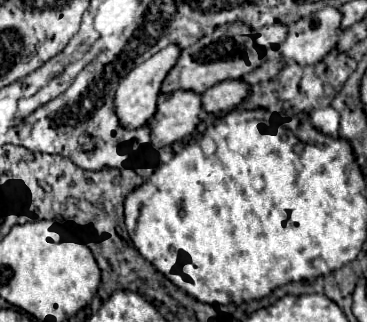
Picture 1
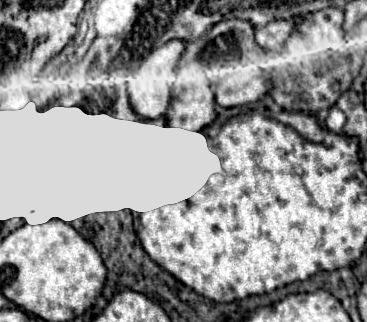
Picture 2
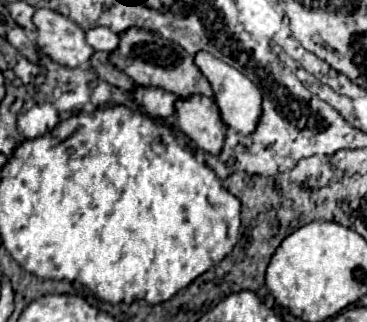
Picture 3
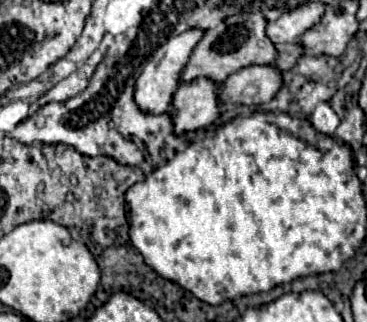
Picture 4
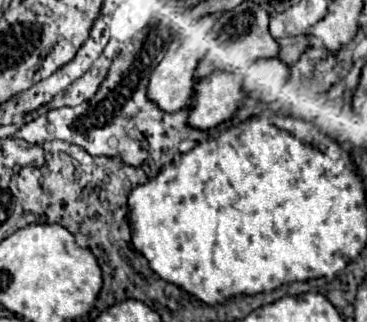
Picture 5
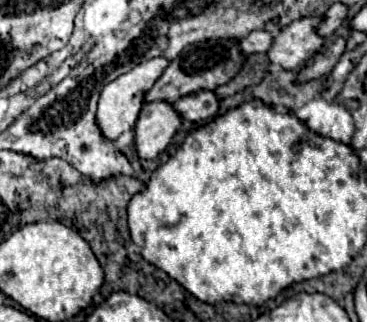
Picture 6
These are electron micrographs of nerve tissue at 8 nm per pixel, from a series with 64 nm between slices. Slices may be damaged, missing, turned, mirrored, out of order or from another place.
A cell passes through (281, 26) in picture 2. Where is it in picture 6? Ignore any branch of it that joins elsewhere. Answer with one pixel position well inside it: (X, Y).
(259, 42)

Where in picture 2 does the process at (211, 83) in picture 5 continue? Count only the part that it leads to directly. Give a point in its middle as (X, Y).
(193, 106)

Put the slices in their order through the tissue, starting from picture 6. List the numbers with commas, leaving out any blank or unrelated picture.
6, 3, 1, 2, 4, 5

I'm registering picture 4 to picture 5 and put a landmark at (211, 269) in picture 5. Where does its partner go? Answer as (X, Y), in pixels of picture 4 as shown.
(207, 266)

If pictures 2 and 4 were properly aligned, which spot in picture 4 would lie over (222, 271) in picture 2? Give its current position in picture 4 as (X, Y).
(216, 272)

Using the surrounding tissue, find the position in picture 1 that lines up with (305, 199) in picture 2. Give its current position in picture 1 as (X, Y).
(299, 200)

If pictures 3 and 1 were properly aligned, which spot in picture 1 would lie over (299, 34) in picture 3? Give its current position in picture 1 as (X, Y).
(67, 34)

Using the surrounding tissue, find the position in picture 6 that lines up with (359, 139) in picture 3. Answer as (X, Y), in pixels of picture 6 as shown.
(7, 139)

